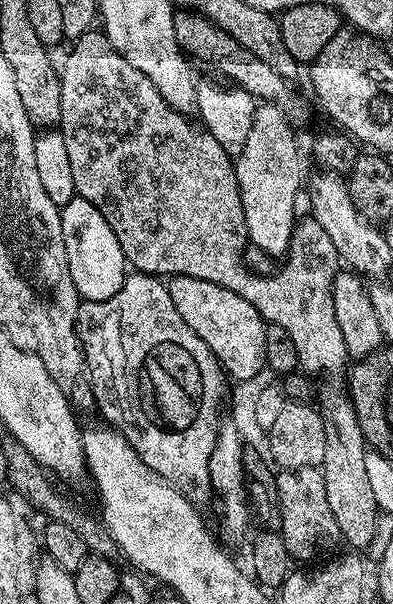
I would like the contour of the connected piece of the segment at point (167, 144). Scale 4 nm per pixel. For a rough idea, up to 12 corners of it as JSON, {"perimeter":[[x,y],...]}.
{"perimeter":[[102,29],[59,83],[78,197],[132,271],[221,284],[344,379],[341,259],[247,270],[232,155]]}

